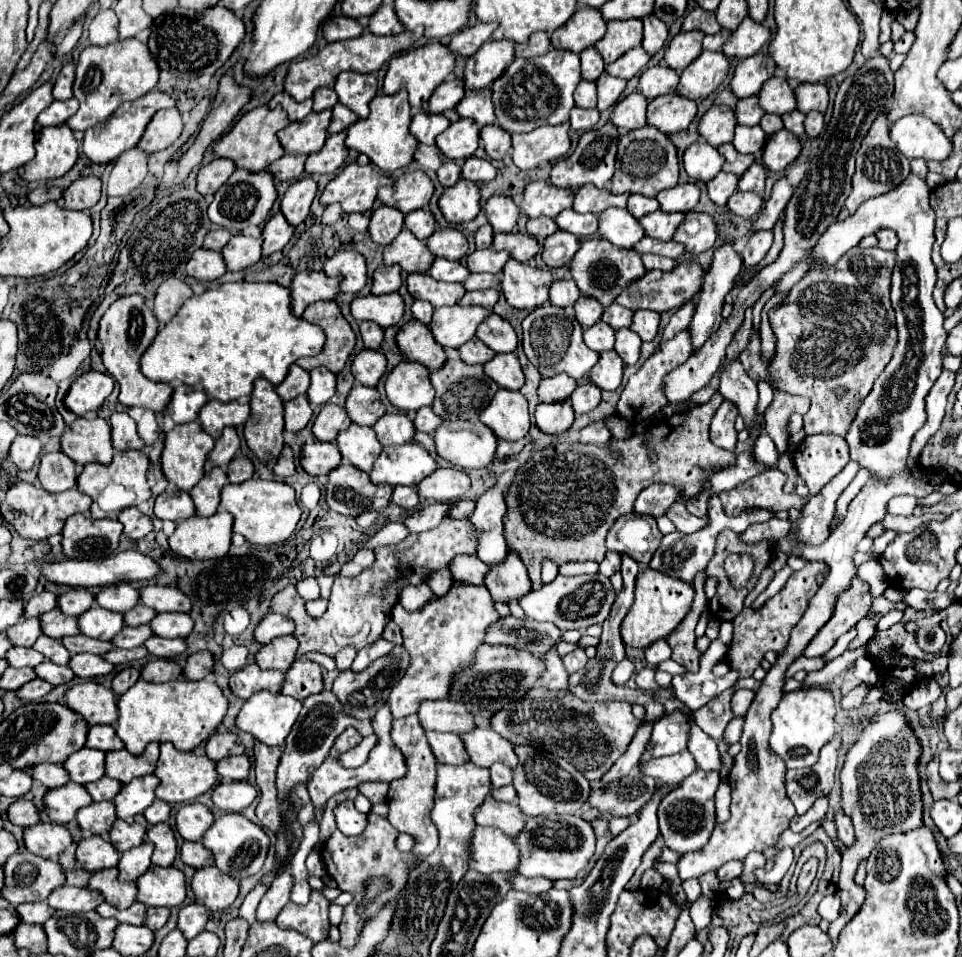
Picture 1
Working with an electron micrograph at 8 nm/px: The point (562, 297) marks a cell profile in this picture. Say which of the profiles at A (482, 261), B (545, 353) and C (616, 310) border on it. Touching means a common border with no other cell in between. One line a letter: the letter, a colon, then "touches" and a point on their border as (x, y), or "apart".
A: apart
B: touches (559, 306)
C: apart

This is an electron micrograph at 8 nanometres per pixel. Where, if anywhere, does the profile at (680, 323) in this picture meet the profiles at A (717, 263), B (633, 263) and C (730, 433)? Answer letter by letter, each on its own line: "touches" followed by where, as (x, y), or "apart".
A: touches (692, 313)
B: apart
C: apart

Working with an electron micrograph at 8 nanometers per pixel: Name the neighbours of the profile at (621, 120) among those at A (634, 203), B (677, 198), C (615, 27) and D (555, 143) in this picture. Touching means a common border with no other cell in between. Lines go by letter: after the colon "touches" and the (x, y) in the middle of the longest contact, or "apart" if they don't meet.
A: apart
B: apart
C: apart
D: apart

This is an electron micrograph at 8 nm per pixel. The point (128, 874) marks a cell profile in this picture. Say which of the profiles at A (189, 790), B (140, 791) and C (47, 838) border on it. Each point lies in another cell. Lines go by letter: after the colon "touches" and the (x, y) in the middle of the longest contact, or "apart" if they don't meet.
A: apart
B: apart
C: apart

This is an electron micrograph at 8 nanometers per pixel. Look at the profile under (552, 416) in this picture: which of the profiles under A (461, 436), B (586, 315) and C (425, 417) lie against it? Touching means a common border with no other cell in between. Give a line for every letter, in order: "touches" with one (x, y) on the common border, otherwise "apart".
A: apart
B: apart
C: apart

